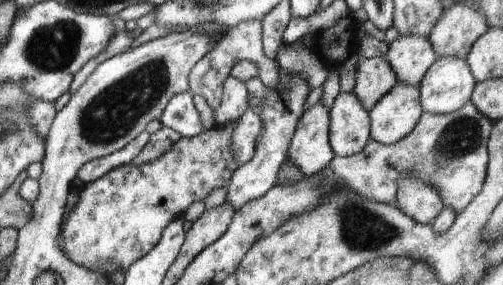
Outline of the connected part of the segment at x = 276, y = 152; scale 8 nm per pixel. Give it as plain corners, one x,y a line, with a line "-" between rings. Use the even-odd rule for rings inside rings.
291,75
292,88
286,89
280,83
275,89
268,89
263,99
262,114
262,134
261,139
255,146
253,157
240,164
240,167
234,170
231,176
230,184
227,186
226,203
235,211
240,210
242,206
250,201
262,198
271,188
277,185
278,173
281,166
288,162
287,152
290,146
291,138
296,130
297,122
303,115
302,105
304,104
308,93
312,90
303,78
298,75

